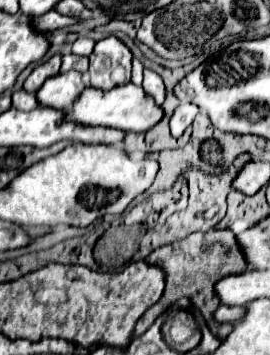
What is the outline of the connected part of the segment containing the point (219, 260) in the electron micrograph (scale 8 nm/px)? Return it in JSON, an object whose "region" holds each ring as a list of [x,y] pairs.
{"region":[[[214,231],[214,235],[202,235],[202,233],[196,233],[196,235],[190,235],[186,237],[184,241],[176,241],[172,245],[164,245],[156,251],[152,251],[146,259],[148,263],[152,265],[160,265],[164,271],[166,271],[166,289],[164,289],[164,295],[162,295],[162,301],[158,301],[154,307],[150,307],[136,323],[136,329],[134,329],[134,337],[142,335],[158,315],[162,315],[174,301],[178,301],[180,297],[190,297],[198,311],[202,313],[202,317],[206,319],[210,331],[214,331],[214,335],[218,339],[224,339],[226,333],[232,331],[232,325],[230,323],[218,323],[214,319],[214,311],[218,309],[220,301],[218,301],[218,295],[214,291],[214,285],[228,277],[228,275],[236,275],[236,273],[244,273],[246,271],[246,257],[236,241],[236,237],[230,233],[230,231]]]}

